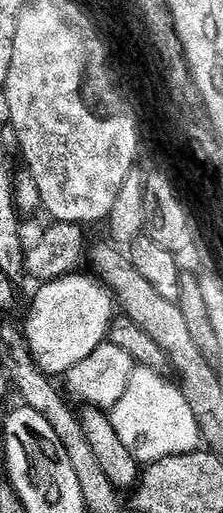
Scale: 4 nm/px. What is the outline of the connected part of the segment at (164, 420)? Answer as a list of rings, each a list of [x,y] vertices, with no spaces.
[[[136,379],[128,384],[125,392],[127,400],[118,400],[110,409],[109,417],[117,438],[136,460],[150,462],[166,456],[180,456],[200,447],[197,418],[193,418],[193,410],[189,410],[185,400],[179,400],[179,389],[172,381],[171,384],[167,380],[161,381],[158,392],[149,381]]]

